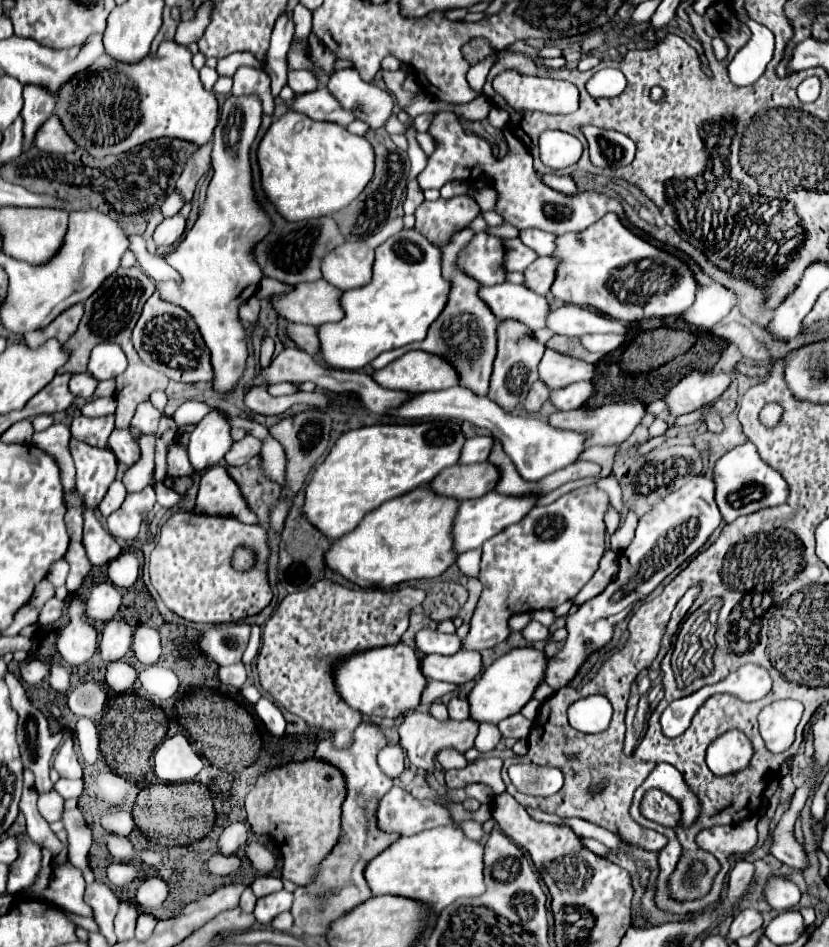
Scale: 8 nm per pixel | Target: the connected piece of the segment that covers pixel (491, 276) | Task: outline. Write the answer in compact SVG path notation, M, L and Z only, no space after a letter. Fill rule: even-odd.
M478 232L458 254L458 270L478 280L480 286L504 282L504 246L502 238Z

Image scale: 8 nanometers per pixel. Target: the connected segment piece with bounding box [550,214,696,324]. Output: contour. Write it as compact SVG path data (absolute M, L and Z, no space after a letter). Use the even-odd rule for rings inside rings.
M606 214L602 220L592 224L582 234L562 234L556 238L556 250L552 256L560 262L558 272L554 274L554 284L550 286L550 292L556 300L562 300L566 304L574 306L590 306L598 312L612 316L614 320L622 322L638 322L644 318L666 318L666 316L678 316L682 310L686 310L694 302L696 282L690 274L690 270L678 262L672 254L648 244L646 240L632 234L618 218L616 214ZM650 256L652 260L662 260L666 268L672 268L672 272L678 276L678 284L670 288L664 296L652 296L646 304L624 304L618 300L618 296L610 290L610 272L614 268L624 268L630 262L638 262L642 258Z

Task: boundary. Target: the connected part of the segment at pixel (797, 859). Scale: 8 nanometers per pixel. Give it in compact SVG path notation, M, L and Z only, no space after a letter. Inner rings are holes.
M808 786L796 790L790 808L786 810L778 828L772 834L772 848L770 848L770 852L780 862L784 862L792 868L798 868L798 870L804 870L808 866L808 856L806 856L804 848L794 840L794 820L796 820L796 814L802 810L808 794L810 794Z

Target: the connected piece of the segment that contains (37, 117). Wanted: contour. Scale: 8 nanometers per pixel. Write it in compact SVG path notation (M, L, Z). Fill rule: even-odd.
M34 84L24 86L24 150L28 150L34 142L34 134L44 120L52 116L54 110L54 94L48 88L38 88Z

